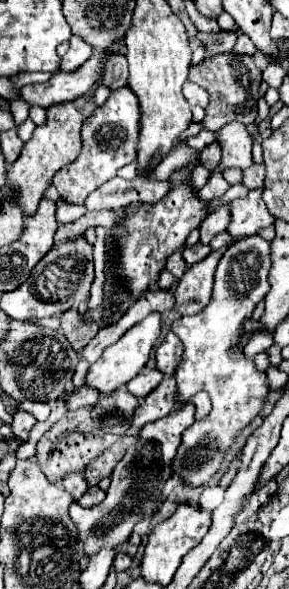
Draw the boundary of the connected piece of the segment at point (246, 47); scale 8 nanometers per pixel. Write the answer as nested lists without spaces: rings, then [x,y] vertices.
[[[241,34],[239,40],[237,40],[237,44],[235,44],[235,48],[233,48],[233,52],[237,52],[237,54],[253,54],[255,50],[257,48],[251,42],[251,38],[247,38],[247,34]]]

